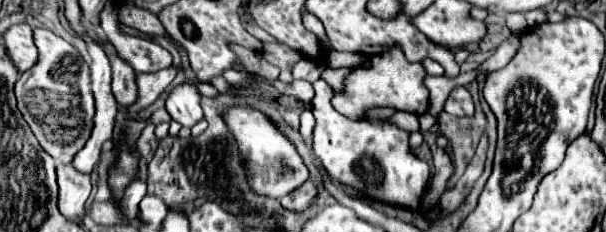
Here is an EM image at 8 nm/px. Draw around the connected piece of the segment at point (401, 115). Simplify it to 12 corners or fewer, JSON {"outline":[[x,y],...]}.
{"outline":[[396,112],[386,122],[394,122],[408,132],[420,130],[418,116]]}

